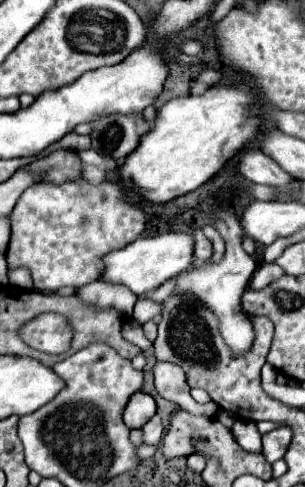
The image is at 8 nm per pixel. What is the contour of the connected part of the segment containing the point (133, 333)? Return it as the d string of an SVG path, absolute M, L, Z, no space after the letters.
M128 320L124 326L122 326L122 336L124 340L136 344L140 350L148 350L152 346L150 340L146 340L144 332L142 332L142 326L138 326L134 320Z

